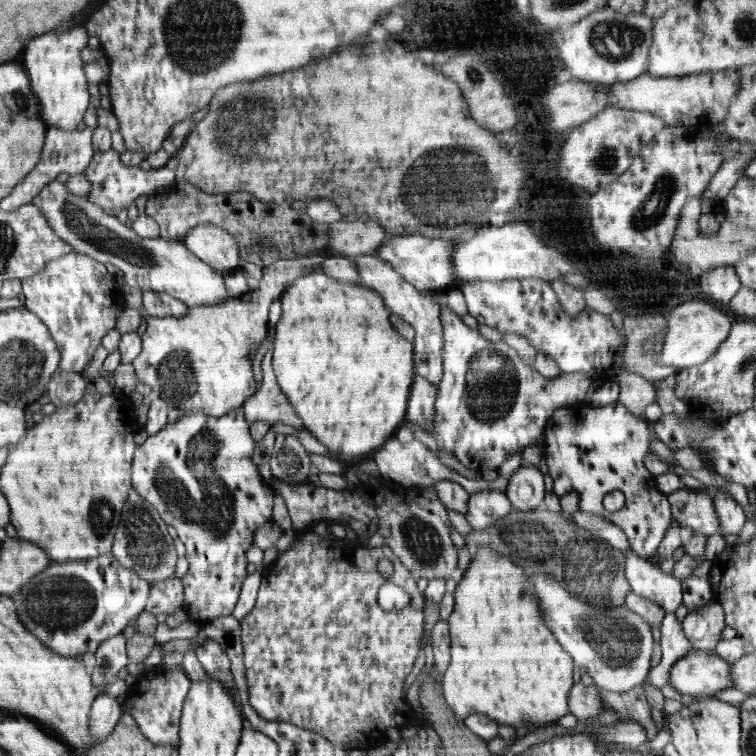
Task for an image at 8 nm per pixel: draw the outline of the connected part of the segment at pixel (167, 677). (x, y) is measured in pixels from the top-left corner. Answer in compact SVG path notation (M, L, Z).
M162 664L148 668L132 686L128 686L122 700L124 712L130 713L137 720L141 731L152 743L166 743L178 750L181 744L181 714L185 699L192 689L192 680L180 665L164 667Z

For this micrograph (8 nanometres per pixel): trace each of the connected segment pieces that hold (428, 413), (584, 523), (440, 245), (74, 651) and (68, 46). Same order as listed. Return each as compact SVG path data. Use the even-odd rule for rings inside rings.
M418 374L410 391L409 412L406 418L424 428L428 436L434 436L432 421L436 415L436 395L437 387Z
M577 510L572 514L572 520L581 527L604 538L609 545L622 552L623 555L631 550L626 533L616 524L612 523L610 519L601 515L595 515L594 513Z
M393 235L382 247L378 248L377 256L388 262L404 280L409 281L415 288L428 292L445 291L454 282L454 251L458 248L458 241L444 241L439 237L422 235Z
M110 553L90 560L49 564L44 572L34 576L21 591L10 597L15 602L21 624L39 640L44 641L46 648L60 656L76 657L86 652L95 654L102 641L123 634L124 628L144 610L150 588L148 581L129 568L122 567Z
M82 27L66 28L62 32L56 33L52 30L46 33L46 36L38 36L34 40L30 40L30 44L26 46L21 58L30 76L31 86L36 93L37 100L40 101L40 120L45 124L46 128L54 126L63 132L77 131L76 126L82 122L84 112L88 108L88 84L84 78L84 64L82 64L82 49L88 46L89 30Z

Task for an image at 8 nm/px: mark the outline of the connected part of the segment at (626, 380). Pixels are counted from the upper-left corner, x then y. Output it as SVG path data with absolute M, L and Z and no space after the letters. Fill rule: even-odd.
M618 370L615 382L619 384L618 402L622 403L636 418L644 419L644 409L656 403L656 387L654 384L636 373Z

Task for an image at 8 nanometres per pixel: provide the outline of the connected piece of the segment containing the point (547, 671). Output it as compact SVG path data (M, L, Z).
M482 547L472 557L470 567L467 568L464 577L458 582L454 596L454 611L448 620L451 638L451 660L442 678L443 696L457 718L465 719L467 716L478 712L496 720L498 725L508 724L508 726L513 726L515 729L526 726L530 731L556 723L562 716L569 713L569 697L574 685L571 654L568 654L568 650L557 640L556 634L546 626L544 618L540 616L541 601L535 596L529 580L530 576L526 574L524 568L512 562L510 558L498 553L497 549Z

